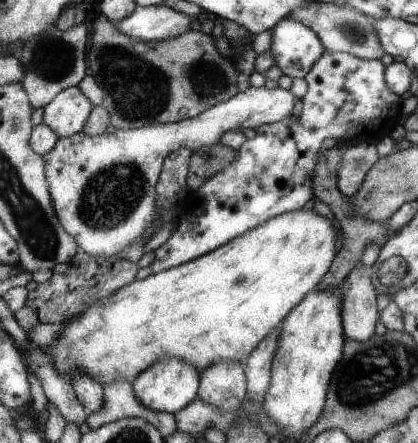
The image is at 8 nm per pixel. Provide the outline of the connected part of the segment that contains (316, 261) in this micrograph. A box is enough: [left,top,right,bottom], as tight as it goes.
[49,208,339,385]

